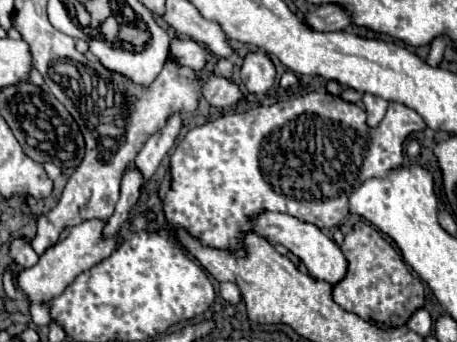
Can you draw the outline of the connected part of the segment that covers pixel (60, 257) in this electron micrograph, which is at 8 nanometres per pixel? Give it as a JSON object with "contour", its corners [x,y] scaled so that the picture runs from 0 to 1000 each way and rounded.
{"contour":[[[199,640],[199,646],[182,646],[177,658],[151,664],[147,681],[133,687],[133,699],[103,728],[90,751],[85,751],[85,775],[68,781],[68,787],[50,787],[37,804],[37,833],[46,839],[50,857],[138,857],[138,845],[182,792],[199,787],[204,775],[212,775],[217,763],[234,757],[265,711],[269,693],[256,687],[225,687],[225,670],[234,658],[239,640]]]}

